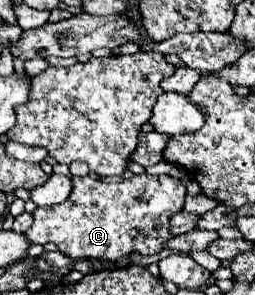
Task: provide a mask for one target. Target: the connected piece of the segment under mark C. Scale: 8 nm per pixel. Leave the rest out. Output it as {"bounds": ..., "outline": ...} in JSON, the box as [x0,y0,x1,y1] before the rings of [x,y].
{"bounds":[24,174,186,262],"outline":[[[134,174],[128,180],[104,184],[90,176],[72,176],[72,192],[64,204],[52,206],[52,208],[36,208],[34,212],[34,224],[24,234],[30,244],[56,244],[60,252],[72,258],[88,258],[88,260],[110,260],[118,262],[132,252],[138,252],[142,256],[156,254],[164,250],[164,244],[172,238],[168,220],[172,214],[182,210],[186,188],[180,180],[172,176],[150,176],[150,174]]]}

